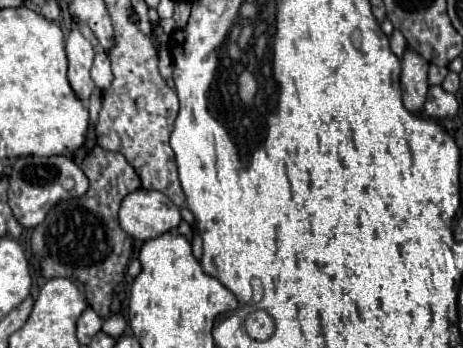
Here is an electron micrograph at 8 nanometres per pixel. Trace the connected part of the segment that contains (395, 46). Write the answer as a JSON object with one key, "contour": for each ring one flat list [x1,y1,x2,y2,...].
{"contour":[[397,29,393,31,391,35,391,51,397,55,397,59,403,57,403,53,407,51,407,43,405,43,405,37,401,37,401,33,397,33]]}

